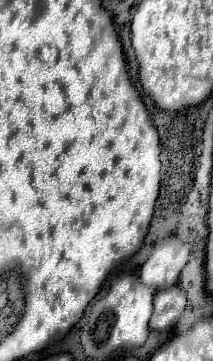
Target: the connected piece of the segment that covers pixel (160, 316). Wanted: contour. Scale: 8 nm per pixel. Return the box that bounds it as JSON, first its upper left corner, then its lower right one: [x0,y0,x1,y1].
[150,285,186,331]

